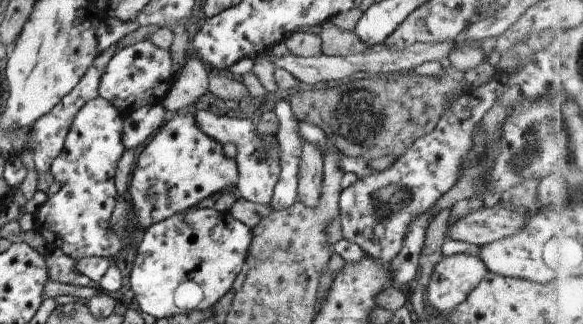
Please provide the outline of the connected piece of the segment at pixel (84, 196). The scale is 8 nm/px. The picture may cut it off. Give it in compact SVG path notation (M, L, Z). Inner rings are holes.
M100 96L87 101L78 110L65 135L62 149L51 161L48 171L52 180L58 181L60 188L56 193L48 196L46 201L32 213L34 214L33 231L42 235L45 245L50 243L58 245L62 253L75 261L82 258L105 257L111 262L121 248L120 241L115 237L114 232L108 229L108 218L117 202L114 196L123 192L118 170L118 159L126 150L122 135L123 119L124 115Z

